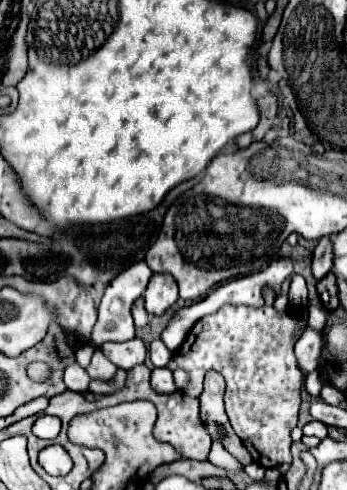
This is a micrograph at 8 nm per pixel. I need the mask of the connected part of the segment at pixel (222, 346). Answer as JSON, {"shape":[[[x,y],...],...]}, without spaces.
{"shape":[[[226,304],[214,316],[202,318],[198,324],[194,324],[194,328],[186,336],[184,344],[180,346],[180,350],[168,362],[170,370],[182,368],[188,374],[190,380],[182,390],[194,398],[200,396],[202,380],[204,380],[206,372],[216,370],[224,376],[224,380],[226,380],[224,400],[226,400],[226,414],[230,418],[230,424],[234,428],[234,432],[242,438],[242,442],[250,444],[256,452],[260,452],[260,454],[252,454],[252,458],[256,464],[260,464],[264,468],[274,468],[274,466],[292,462],[290,432],[298,422],[300,392],[305,379],[294,354],[292,334],[294,334],[292,312],[278,314],[278,312],[274,312],[274,306],[250,308],[250,306]]]}

